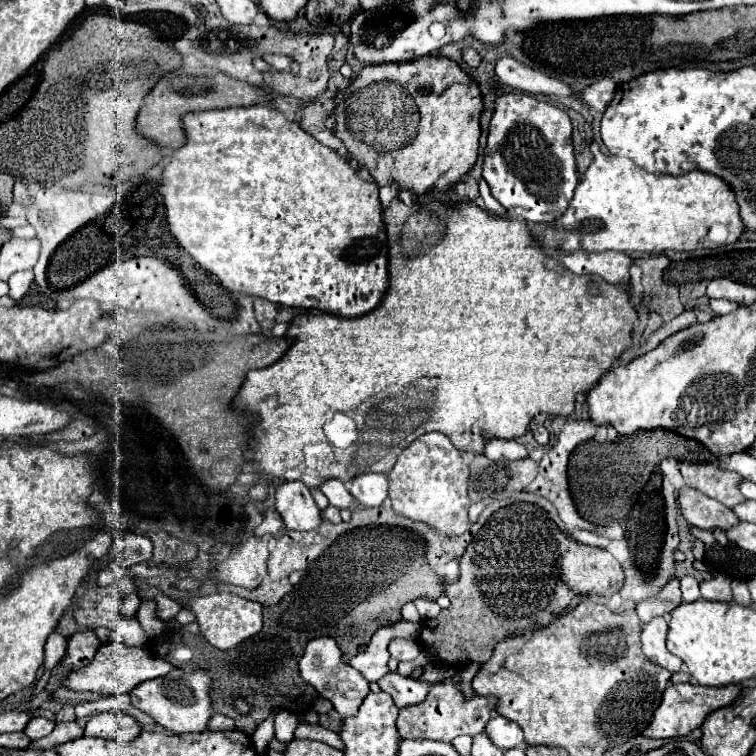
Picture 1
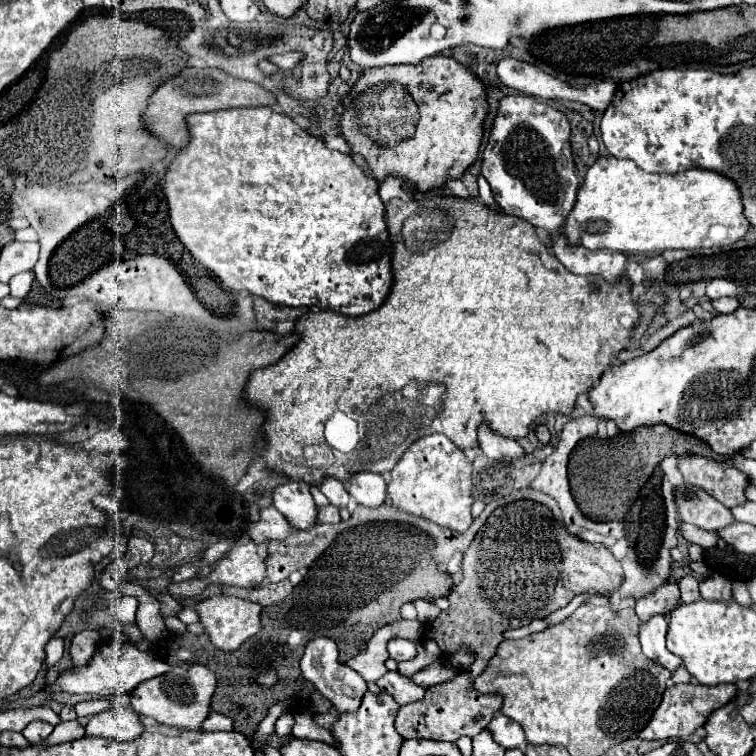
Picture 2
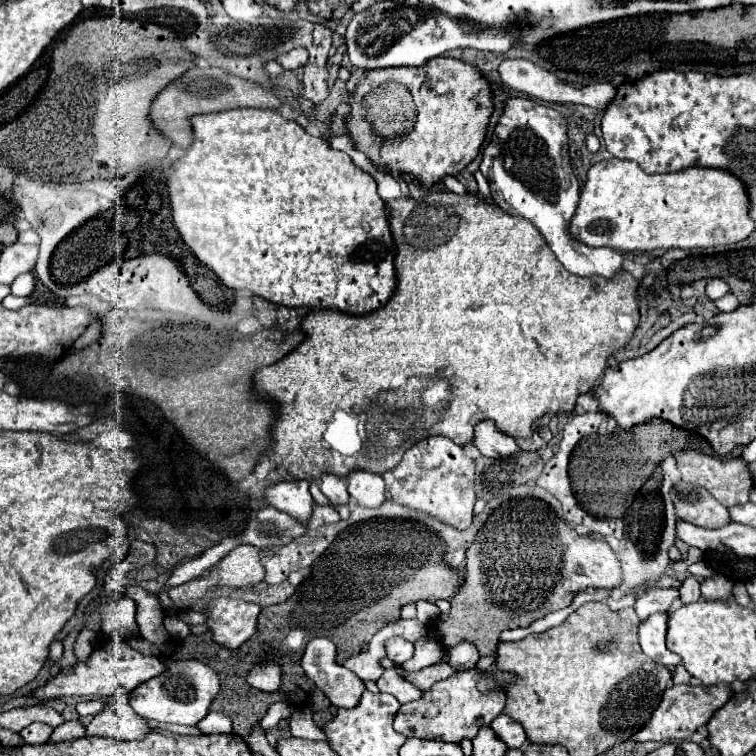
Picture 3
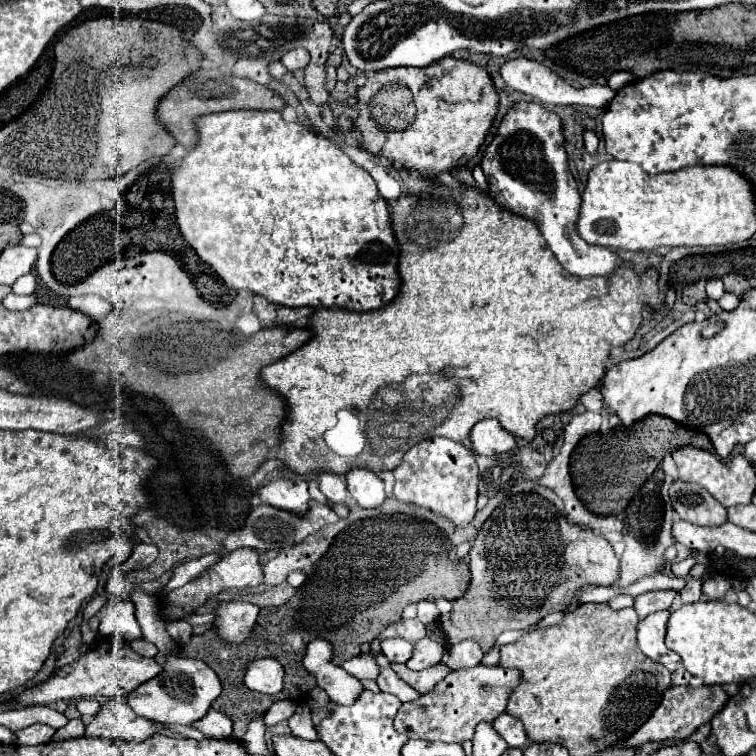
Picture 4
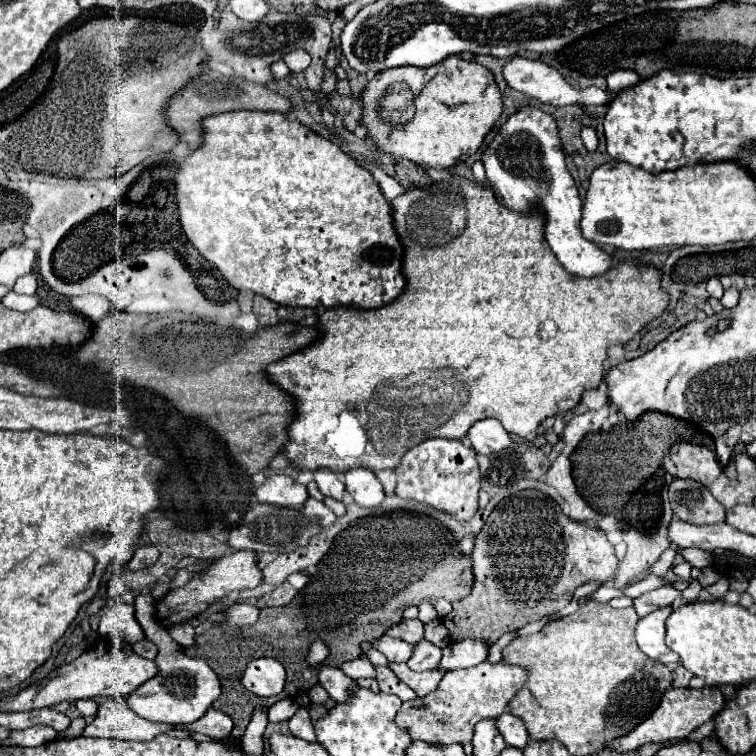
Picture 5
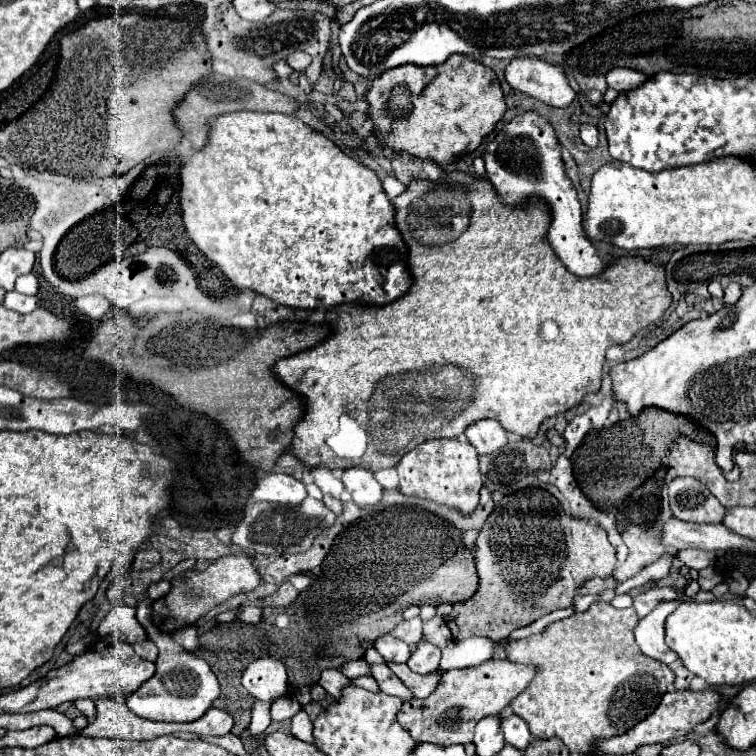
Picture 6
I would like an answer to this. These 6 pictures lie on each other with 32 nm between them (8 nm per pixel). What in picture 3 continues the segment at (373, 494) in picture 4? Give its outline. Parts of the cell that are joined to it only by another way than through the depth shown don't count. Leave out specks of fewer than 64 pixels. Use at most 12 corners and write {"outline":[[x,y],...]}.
{"outline":[[356,470],[348,494],[368,508],[386,500],[380,474]]}

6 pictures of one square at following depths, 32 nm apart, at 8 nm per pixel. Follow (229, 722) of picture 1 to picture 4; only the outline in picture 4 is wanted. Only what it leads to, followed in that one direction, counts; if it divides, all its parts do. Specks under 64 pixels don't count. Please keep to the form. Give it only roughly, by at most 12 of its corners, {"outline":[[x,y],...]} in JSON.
{"outline":[[210,710],[194,724],[204,736],[230,736],[232,720]]}

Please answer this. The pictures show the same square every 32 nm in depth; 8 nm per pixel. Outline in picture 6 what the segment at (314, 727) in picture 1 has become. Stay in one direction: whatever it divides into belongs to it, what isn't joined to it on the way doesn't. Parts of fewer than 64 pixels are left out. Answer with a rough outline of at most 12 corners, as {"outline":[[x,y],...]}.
{"outline":[[304,710],[292,718],[292,734],[314,742],[312,720]]}

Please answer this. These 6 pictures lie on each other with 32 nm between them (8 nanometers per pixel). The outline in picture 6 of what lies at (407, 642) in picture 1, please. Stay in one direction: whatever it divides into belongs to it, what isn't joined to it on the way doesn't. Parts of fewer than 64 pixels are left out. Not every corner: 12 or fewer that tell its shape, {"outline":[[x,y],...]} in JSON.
{"outline":[[390,634],[380,636],[374,648],[386,662],[406,662],[410,646]]}

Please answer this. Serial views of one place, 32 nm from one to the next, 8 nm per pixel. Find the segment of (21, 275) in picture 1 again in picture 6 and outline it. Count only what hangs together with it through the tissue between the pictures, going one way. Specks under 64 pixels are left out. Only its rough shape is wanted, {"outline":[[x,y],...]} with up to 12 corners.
{"outline":[[24,274],[14,286],[20,294],[36,294],[38,278]]}

